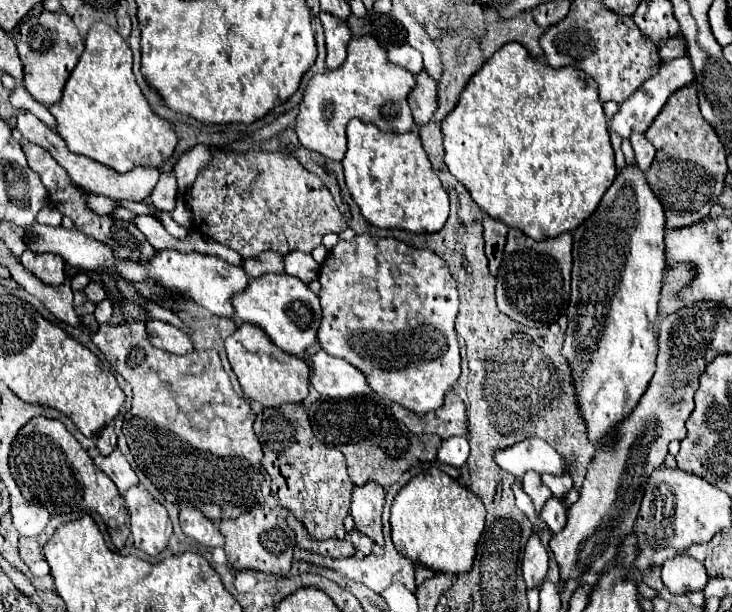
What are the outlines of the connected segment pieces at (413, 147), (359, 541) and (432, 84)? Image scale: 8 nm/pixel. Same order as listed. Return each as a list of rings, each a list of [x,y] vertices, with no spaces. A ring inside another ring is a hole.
[[[360,120],[348,122],[348,150],[342,160],[344,164],[344,176],[348,190],[354,198],[354,202],[360,206],[362,216],[380,228],[400,228],[408,232],[438,232],[446,218],[448,218],[448,194],[442,188],[440,180],[436,178],[430,160],[420,144],[418,132],[406,132],[406,134],[394,134],[394,132],[382,132],[372,124],[364,124]]]
[[[352,530],[352,532],[350,532],[350,540],[352,540],[354,548],[356,548],[356,550],[360,550],[364,556],[368,556],[368,554],[372,552],[372,546],[374,546],[374,542],[372,542],[368,536],[364,536],[362,532],[358,532],[358,530]]]
[[[426,70],[416,74],[416,86],[412,88],[408,102],[414,114],[414,122],[418,126],[432,118],[436,110],[436,80]]]

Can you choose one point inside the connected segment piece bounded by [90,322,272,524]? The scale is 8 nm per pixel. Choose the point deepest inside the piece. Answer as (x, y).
(189, 432)

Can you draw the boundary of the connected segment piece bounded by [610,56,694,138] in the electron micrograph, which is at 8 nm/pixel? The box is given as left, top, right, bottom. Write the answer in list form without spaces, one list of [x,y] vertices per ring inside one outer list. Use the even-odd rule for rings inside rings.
[[[688,56],[674,58],[670,62],[662,62],[658,74],[652,76],[648,82],[644,82],[644,86],[640,86],[640,90],[636,90],[636,94],[632,94],[632,98],[628,98],[624,104],[620,104],[618,114],[610,122],[610,130],[616,132],[620,138],[630,138],[632,132],[644,134],[648,130],[648,126],[654,122],[654,118],[660,114],[660,110],[664,108],[670,94],[676,92],[678,88],[690,84],[692,80],[694,80],[694,70],[692,70]]]

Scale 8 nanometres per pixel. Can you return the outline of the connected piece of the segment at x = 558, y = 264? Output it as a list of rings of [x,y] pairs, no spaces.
[[[510,228],[508,232],[508,242],[504,248],[504,260],[498,270],[498,284],[496,284],[496,302],[498,310],[502,310],[506,316],[514,318],[516,322],[524,326],[550,326],[552,322],[558,320],[568,308],[568,298],[570,298],[570,270],[572,270],[572,236],[570,234],[560,234],[556,238],[546,238],[546,240],[532,240],[526,234],[522,234],[516,228]]]

